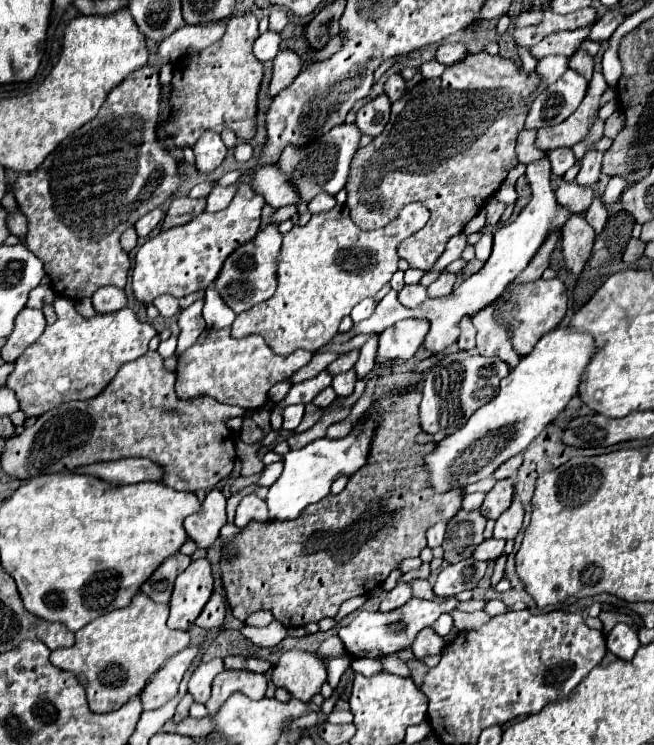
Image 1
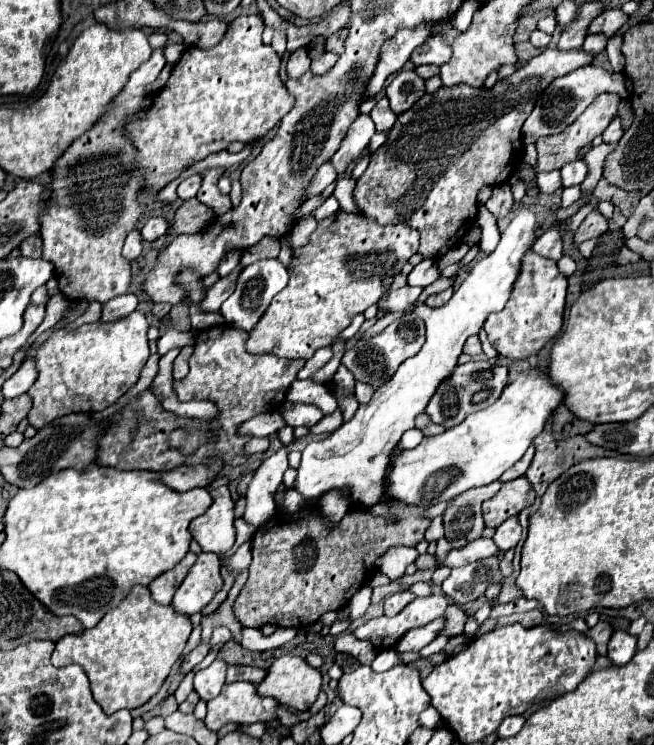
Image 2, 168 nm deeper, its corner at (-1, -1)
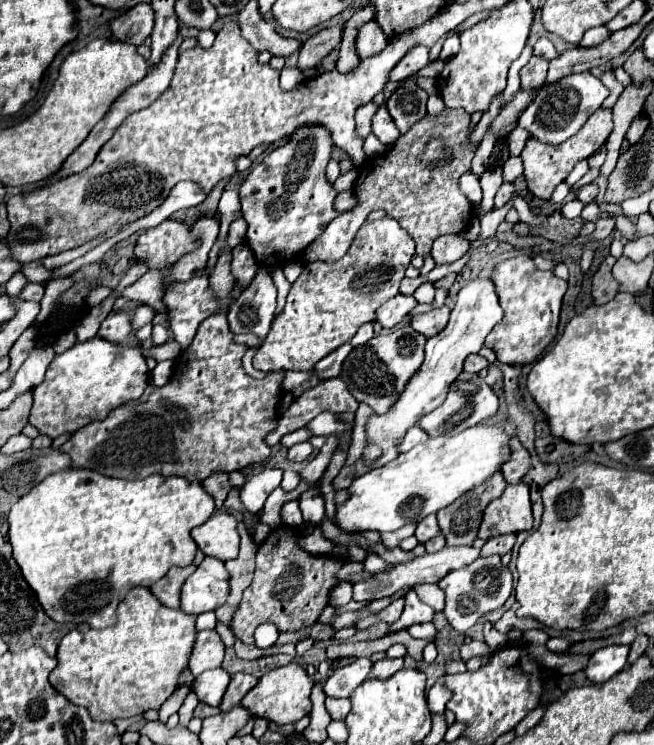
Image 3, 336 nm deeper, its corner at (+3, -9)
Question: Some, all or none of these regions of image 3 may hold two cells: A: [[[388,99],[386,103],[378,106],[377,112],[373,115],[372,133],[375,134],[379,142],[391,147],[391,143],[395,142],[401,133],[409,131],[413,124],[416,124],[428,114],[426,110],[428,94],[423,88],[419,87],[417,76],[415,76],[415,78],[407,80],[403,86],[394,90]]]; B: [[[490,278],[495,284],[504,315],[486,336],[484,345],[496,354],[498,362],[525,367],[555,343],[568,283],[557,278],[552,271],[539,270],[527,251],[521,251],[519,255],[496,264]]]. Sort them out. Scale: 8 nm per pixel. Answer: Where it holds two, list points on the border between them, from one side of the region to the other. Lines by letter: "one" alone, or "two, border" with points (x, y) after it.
A: two, border (386, 103), (385, 107), (389, 117), (402, 132)
B: one

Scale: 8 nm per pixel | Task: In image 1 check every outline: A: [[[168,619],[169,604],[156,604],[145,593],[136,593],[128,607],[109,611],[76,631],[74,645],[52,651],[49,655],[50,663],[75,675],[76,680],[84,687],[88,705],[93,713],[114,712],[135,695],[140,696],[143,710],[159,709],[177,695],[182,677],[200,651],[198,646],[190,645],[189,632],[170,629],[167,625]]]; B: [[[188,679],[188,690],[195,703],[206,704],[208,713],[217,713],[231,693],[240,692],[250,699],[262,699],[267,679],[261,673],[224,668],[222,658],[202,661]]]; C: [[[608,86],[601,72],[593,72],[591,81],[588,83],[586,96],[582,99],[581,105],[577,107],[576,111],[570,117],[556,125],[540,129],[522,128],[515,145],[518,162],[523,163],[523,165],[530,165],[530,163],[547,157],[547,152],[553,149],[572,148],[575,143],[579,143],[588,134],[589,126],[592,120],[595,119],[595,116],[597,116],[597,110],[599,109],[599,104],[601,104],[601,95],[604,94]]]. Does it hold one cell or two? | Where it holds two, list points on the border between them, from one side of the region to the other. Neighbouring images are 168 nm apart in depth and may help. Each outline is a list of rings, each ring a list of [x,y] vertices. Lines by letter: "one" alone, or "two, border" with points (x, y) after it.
A: two, border (190, 645), (173, 654), (148, 680), (139, 694)
B: two, border (224, 668), (212, 680), (210, 695), (205, 703)
C: two, border (537, 129), (535, 144), (546, 152)

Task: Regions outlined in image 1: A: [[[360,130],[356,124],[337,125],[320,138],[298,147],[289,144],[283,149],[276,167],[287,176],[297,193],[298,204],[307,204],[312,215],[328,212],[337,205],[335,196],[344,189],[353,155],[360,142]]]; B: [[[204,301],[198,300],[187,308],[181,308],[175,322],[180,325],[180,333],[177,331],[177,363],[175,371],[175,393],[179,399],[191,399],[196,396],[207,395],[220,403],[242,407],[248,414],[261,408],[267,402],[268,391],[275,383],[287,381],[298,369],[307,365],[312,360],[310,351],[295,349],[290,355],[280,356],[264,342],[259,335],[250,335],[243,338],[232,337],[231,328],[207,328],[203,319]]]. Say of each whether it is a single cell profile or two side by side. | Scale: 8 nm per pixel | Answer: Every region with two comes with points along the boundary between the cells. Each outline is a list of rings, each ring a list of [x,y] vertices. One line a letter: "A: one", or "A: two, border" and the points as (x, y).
A: two, border (334, 196), (327, 192), (320, 192), (306, 203)
B: two, border (206, 327), (189, 347), (177, 355)

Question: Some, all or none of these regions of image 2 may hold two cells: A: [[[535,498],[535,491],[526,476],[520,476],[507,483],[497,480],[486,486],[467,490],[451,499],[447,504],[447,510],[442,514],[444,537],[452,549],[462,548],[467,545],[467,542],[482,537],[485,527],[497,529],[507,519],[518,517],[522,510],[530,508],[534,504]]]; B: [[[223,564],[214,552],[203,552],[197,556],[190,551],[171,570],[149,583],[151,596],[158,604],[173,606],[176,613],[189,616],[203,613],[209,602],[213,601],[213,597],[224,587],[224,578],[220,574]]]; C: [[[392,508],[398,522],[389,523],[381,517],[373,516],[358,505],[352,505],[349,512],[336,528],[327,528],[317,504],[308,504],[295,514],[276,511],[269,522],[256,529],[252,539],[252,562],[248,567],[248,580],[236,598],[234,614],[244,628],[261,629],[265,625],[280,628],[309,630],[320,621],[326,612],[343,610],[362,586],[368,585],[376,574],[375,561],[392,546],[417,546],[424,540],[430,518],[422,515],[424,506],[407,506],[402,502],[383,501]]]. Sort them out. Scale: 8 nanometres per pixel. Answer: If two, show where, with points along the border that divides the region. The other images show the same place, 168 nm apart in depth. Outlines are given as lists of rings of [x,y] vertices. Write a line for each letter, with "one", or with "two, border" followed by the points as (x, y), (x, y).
A: two, border (502, 483), (499, 489), (481, 505), (483, 522), (486, 526)
B: two, border (198, 556), (176, 589), (171, 604)
C: one

